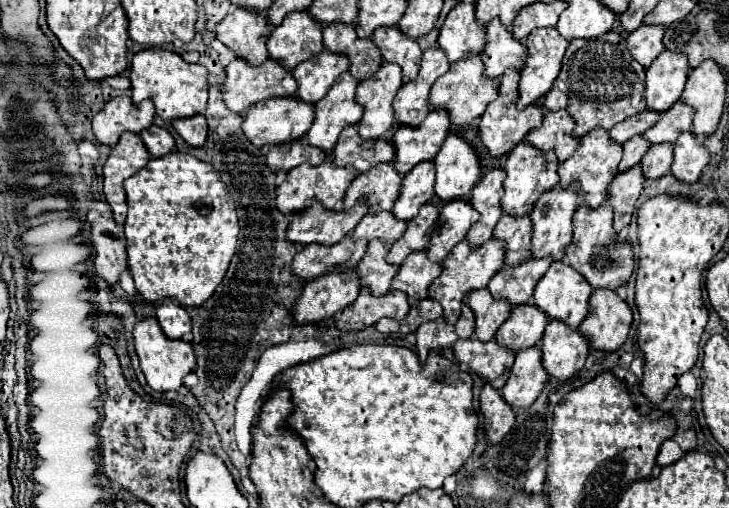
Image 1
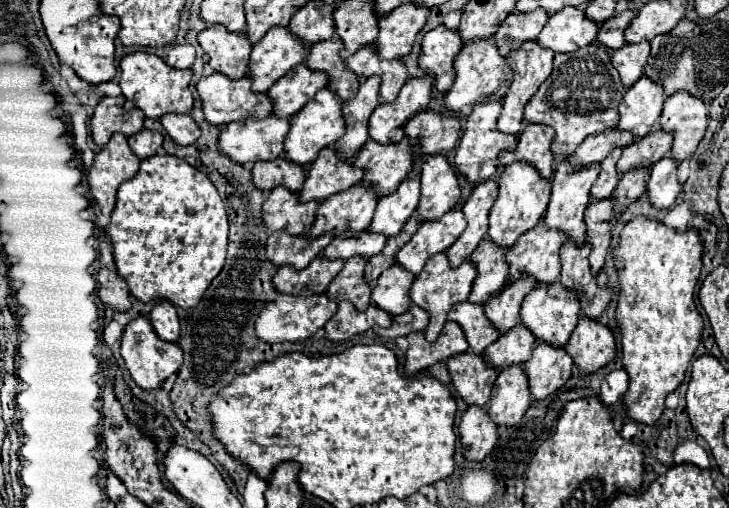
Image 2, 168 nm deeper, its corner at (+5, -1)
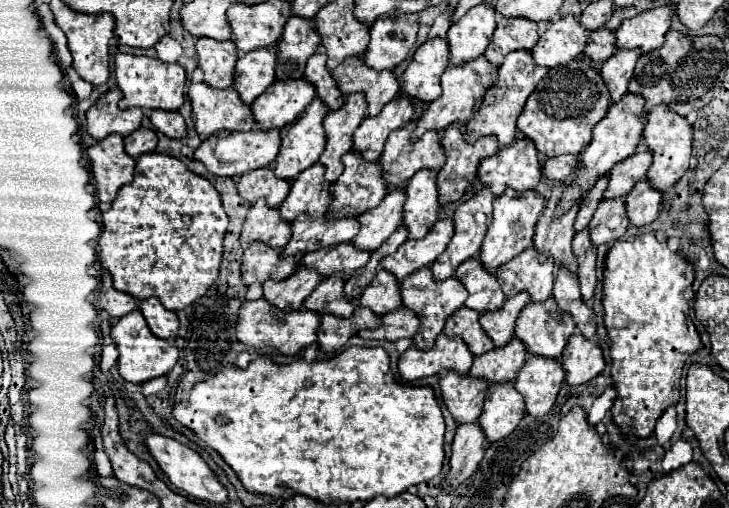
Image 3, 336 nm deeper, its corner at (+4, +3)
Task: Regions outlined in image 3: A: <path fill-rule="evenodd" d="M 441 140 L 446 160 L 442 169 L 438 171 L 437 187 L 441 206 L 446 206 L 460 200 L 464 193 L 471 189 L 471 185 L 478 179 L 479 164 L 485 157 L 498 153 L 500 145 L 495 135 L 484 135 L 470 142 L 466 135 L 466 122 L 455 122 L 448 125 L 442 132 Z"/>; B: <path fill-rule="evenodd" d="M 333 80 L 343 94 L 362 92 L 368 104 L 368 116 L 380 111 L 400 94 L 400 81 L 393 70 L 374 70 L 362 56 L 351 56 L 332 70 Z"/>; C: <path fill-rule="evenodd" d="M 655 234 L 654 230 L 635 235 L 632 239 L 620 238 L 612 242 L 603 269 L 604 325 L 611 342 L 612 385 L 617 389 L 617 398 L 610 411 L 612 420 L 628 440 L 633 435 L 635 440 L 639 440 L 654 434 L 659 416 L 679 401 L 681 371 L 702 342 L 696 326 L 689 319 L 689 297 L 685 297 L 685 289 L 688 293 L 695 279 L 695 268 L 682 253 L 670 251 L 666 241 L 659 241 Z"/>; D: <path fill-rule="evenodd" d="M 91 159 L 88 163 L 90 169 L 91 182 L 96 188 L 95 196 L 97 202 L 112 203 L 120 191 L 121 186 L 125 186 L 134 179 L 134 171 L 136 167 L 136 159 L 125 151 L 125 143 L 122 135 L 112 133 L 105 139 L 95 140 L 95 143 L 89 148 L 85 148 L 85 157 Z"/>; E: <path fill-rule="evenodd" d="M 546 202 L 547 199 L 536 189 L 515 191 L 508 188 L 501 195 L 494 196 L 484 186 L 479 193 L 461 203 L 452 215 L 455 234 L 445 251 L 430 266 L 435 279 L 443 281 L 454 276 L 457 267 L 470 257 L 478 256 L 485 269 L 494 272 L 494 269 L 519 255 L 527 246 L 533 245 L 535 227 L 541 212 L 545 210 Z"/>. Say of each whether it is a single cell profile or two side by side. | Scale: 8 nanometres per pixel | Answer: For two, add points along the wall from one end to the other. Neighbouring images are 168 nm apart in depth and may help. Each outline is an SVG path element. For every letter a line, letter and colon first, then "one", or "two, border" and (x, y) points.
A: one
B: one
C: one
D: one
E: two, border (494, 196), (491, 220), (486, 228), (478, 255)

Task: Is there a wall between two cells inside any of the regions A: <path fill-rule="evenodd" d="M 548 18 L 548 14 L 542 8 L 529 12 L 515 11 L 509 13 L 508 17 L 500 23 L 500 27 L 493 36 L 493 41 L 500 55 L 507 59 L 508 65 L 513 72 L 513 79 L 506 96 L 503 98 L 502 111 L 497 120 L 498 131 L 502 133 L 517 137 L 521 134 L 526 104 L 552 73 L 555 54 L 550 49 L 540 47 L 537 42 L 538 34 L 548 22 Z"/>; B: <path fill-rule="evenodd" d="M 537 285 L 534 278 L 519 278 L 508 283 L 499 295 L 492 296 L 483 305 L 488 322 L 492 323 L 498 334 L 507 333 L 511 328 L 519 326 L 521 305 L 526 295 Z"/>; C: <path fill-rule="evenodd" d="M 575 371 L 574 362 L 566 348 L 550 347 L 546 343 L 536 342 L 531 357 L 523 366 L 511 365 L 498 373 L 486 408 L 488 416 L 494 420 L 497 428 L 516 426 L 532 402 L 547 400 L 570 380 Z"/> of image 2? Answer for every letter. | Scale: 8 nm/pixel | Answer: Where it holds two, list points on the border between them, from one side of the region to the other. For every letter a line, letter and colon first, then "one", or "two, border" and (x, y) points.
A: two, border (536, 41), (527, 40), (518, 48), (512, 50), (506, 57)
B: one
C: two, border (522, 366), (521, 369), (527, 381), (529, 395), (534, 400)

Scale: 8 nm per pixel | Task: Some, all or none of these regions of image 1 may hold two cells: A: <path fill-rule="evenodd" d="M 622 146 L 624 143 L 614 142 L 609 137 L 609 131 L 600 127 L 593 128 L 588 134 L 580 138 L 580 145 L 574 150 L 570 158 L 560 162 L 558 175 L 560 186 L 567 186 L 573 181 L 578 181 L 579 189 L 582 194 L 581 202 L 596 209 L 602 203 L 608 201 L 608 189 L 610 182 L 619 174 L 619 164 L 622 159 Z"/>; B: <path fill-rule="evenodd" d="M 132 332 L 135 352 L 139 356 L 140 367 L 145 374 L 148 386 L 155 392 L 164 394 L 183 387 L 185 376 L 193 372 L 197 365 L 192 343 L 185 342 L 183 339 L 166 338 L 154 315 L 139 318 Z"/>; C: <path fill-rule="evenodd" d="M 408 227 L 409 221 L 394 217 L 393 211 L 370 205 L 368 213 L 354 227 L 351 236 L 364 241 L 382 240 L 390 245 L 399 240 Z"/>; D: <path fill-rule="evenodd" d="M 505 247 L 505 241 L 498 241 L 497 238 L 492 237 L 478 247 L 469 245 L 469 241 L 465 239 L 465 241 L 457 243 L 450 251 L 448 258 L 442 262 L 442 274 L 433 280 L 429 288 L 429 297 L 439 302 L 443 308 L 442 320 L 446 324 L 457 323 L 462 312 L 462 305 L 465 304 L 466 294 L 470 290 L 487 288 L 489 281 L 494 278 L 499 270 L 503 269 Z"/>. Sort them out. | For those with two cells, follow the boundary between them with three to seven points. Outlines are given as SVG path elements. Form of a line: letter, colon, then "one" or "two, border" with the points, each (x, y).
A: one
B: one
C: one
D: one

